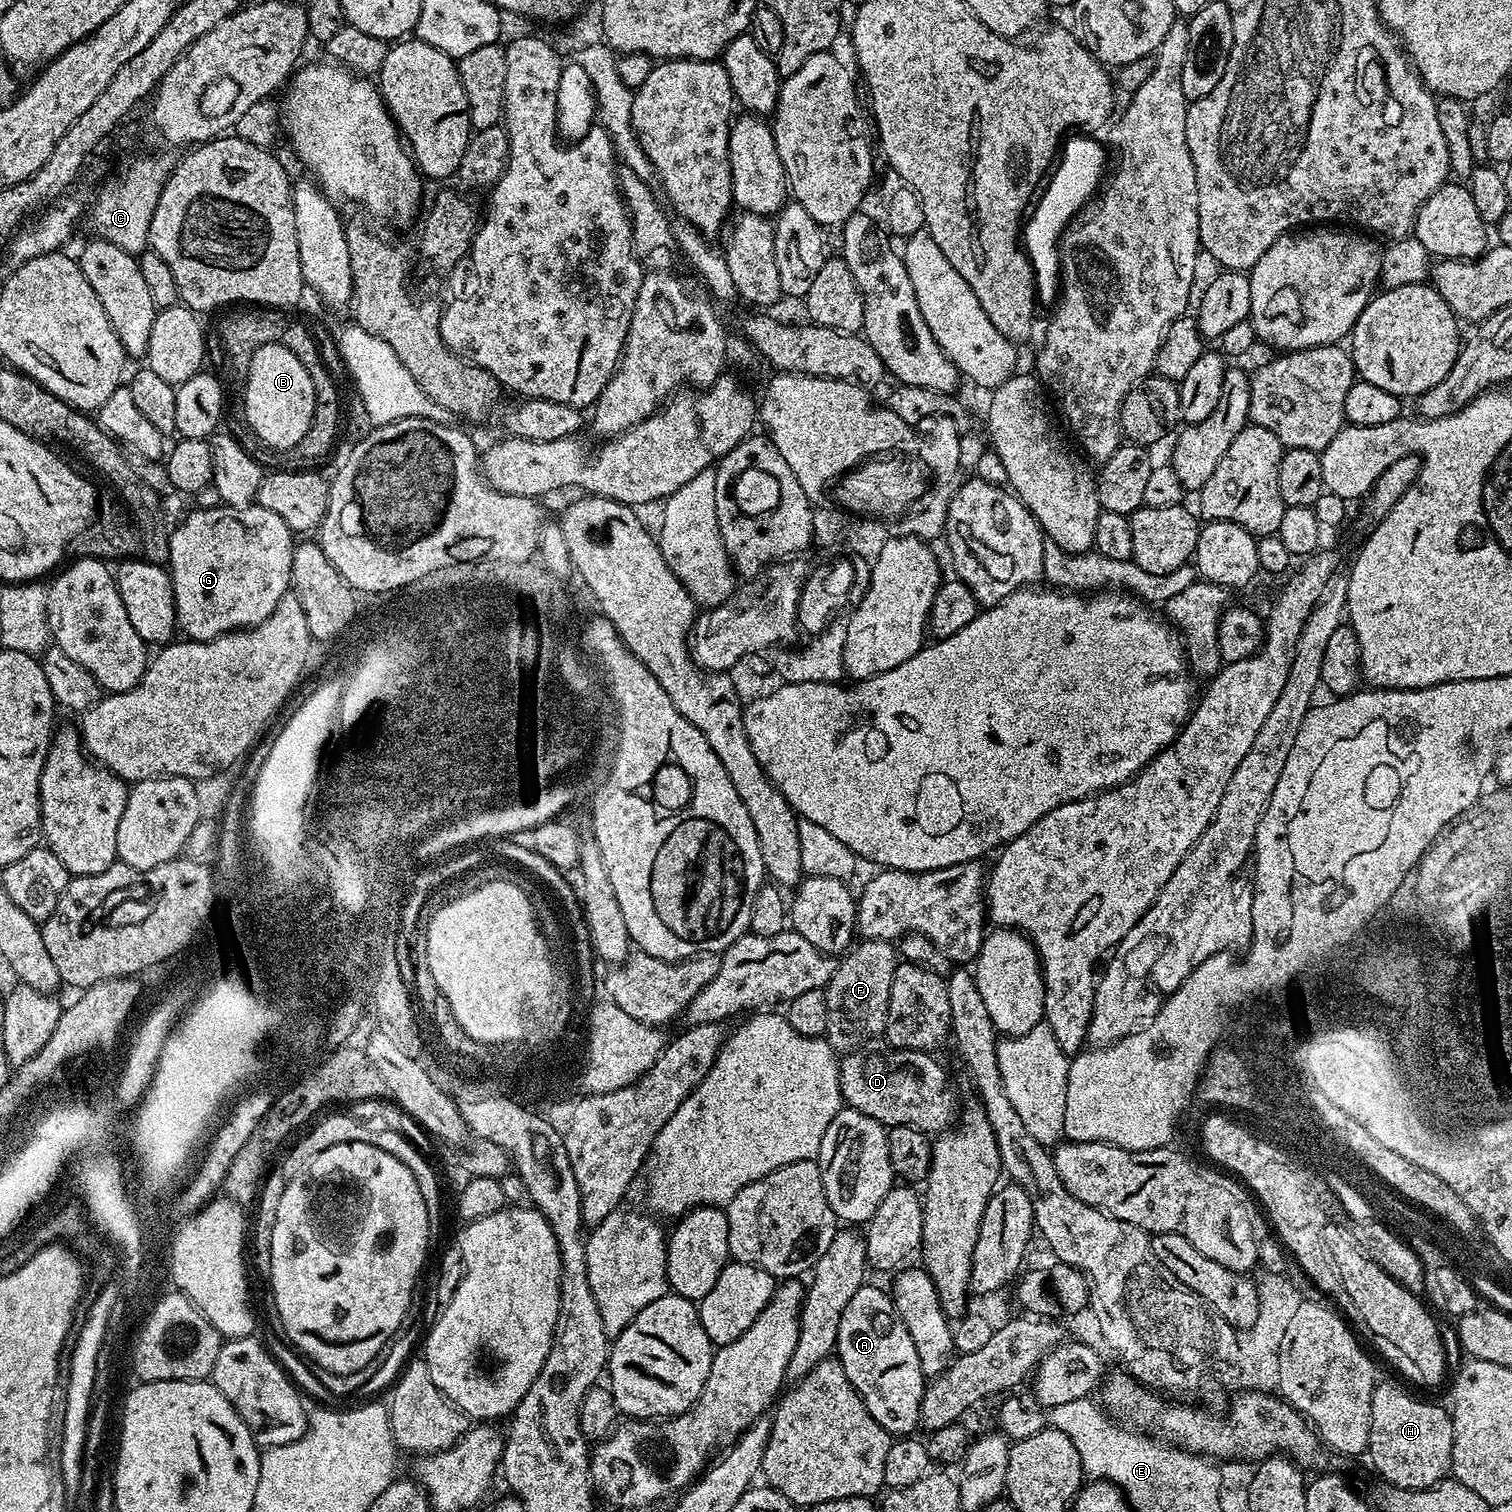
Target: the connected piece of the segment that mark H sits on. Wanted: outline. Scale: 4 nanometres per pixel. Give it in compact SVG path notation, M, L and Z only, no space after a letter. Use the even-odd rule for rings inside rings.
M1377 1383L1372 1392L1370 1406L1370 1438L1368 1439L1367 1459L1372 1459L1376 1472L1393 1488L1429 1488L1445 1479L1452 1471L1451 1452L1454 1446L1455 1432L1452 1429L1452 1417L1449 1409L1439 1408L1428 1400L1419 1400L1411 1396L1404 1388L1396 1384Z

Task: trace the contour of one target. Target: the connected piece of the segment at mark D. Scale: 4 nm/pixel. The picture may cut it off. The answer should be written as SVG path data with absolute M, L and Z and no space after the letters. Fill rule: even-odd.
M901 1048L887 1051L868 1052L865 1056L848 1056L840 1060L840 1088L843 1103L885 1126L905 1124L911 1128L919 1128L925 1134L939 1134L953 1127L958 1116L956 1096L952 1093L952 1084L948 1081L947 1072L935 1060L937 1057L930 1052L915 1052Z

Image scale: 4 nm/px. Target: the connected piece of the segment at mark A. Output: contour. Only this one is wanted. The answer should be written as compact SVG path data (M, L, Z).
M863 1286L854 1294L842 1312L834 1352L842 1370L846 1370L846 1378L850 1378L854 1390L862 1398L866 1410L870 1410L878 1426L882 1426L896 1438L903 1438L920 1428L920 1407L924 1397L926 1377L918 1362L918 1350L914 1350L914 1341L910 1339L910 1333L906 1331L902 1318L898 1318L892 1297L885 1289L883 1292L880 1288Z

